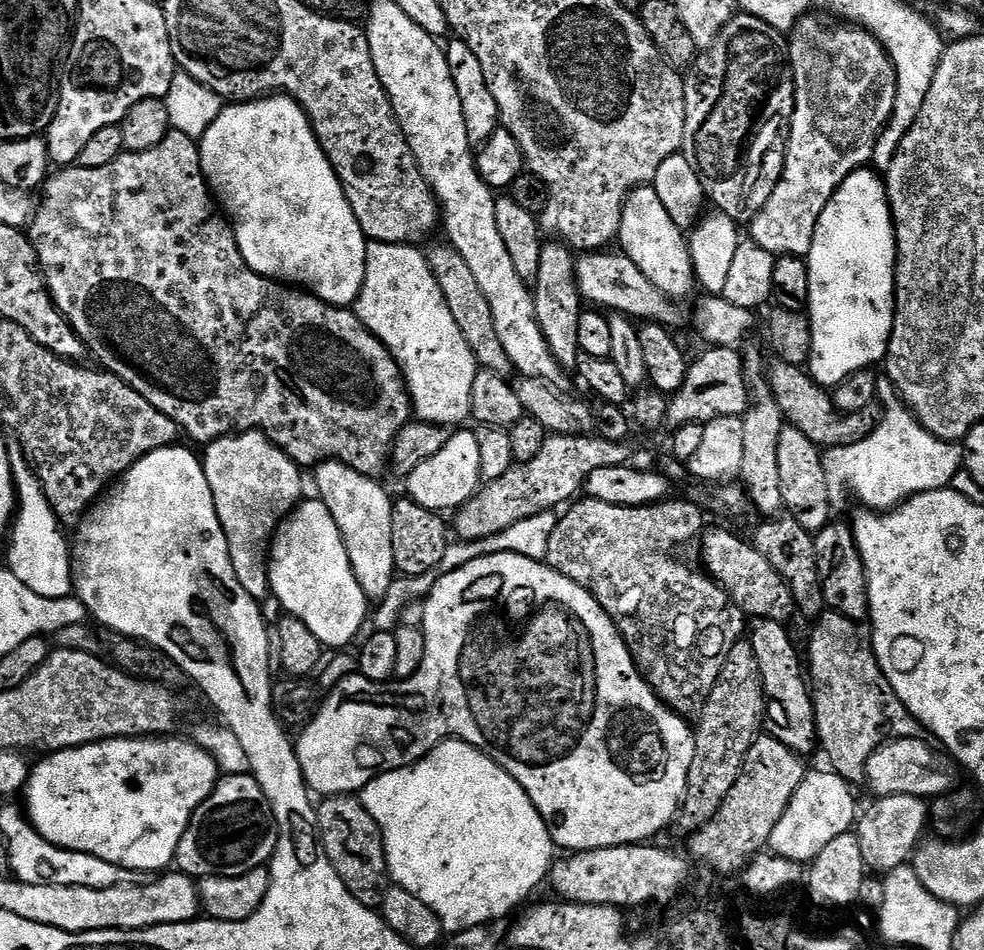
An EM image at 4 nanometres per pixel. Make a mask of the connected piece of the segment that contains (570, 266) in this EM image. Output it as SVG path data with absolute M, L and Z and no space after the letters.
M559 242L545 243L538 262L538 278L532 288L534 314L542 330L542 338L550 346L561 369L572 370L580 353L578 344L578 322L582 313L582 297L576 285L576 261L573 249Z

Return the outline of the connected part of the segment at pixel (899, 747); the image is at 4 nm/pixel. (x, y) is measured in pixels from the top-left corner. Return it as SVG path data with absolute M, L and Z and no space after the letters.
M902 736L884 743L868 759L867 787L872 787L872 796L918 796L935 798L945 796L957 787L956 772L958 765L951 756L939 747L931 748L927 739L915 736Z

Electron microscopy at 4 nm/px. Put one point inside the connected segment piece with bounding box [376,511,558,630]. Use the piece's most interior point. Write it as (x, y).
(529, 539)

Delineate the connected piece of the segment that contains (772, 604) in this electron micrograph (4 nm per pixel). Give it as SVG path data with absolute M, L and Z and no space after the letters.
M709 527L699 537L698 544L700 556L704 559L703 571L724 589L724 593L744 611L745 617L756 616L757 621L777 620L779 624L787 625L788 619L797 615L796 599L790 586L782 574L766 562L763 554L758 554L755 543L748 541L747 544L742 537L724 528Z

